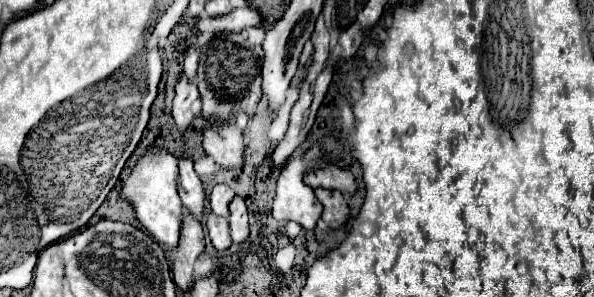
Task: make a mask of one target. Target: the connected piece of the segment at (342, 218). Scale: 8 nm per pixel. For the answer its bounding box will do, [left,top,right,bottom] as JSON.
[314,188,350,228]

